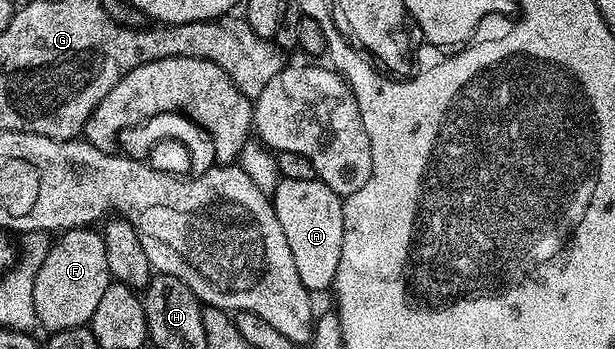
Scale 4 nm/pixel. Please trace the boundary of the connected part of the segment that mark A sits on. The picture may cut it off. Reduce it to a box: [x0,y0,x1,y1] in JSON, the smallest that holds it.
[271,180,343,294]

